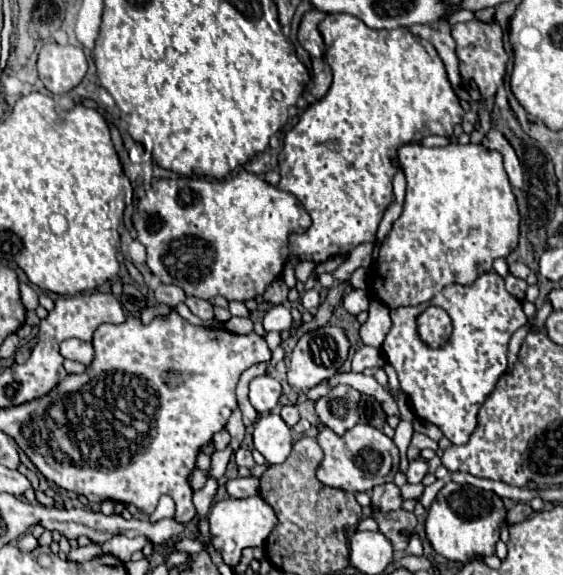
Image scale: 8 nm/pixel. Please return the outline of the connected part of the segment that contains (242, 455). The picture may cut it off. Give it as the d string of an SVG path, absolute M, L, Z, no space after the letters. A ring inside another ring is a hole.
M238 448L236 454L234 454L234 460L238 466L246 466L246 468L254 468L256 462L252 458L252 452L250 450L244 450L244 448Z

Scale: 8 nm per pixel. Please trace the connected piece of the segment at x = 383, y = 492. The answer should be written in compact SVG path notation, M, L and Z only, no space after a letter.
M394 482L376 486L376 490L372 490L370 498L372 498L372 506L380 506L380 510L398 510L402 504L400 488Z

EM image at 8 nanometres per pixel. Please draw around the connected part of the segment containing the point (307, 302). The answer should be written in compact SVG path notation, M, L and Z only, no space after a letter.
M314 288L314 290L308 290L304 296L302 296L302 306L314 316L318 312L318 306L320 306L320 290Z

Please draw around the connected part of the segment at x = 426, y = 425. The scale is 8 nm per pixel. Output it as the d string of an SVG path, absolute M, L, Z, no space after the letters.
M414 418L412 426L414 426L414 432L422 432L422 434L430 436L430 438L436 440L436 442L442 438L442 432L440 432L434 424L430 424L430 422L424 422L424 420L420 420L420 418Z

